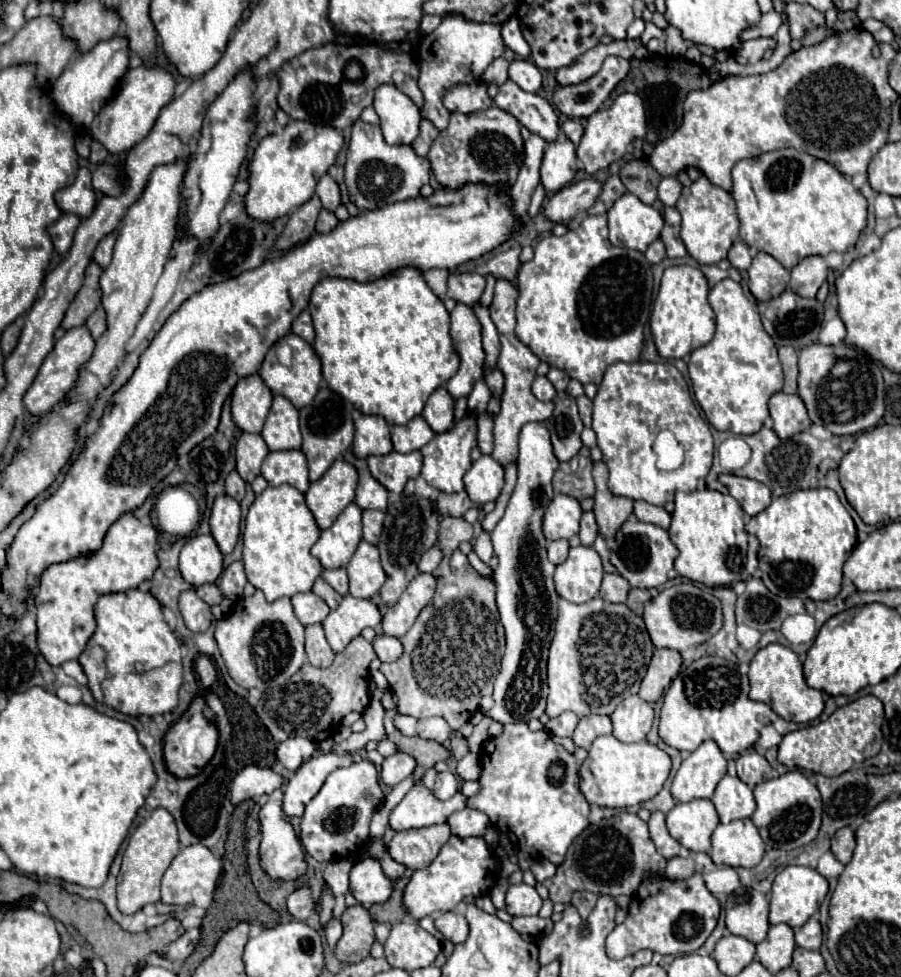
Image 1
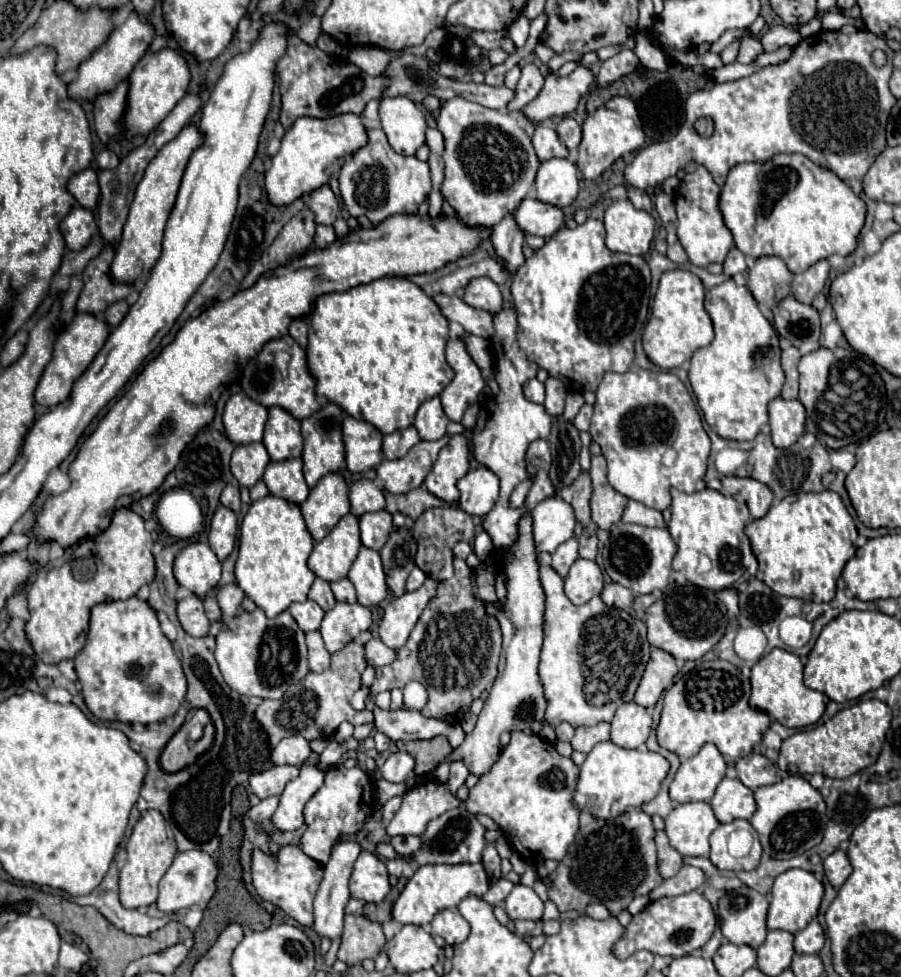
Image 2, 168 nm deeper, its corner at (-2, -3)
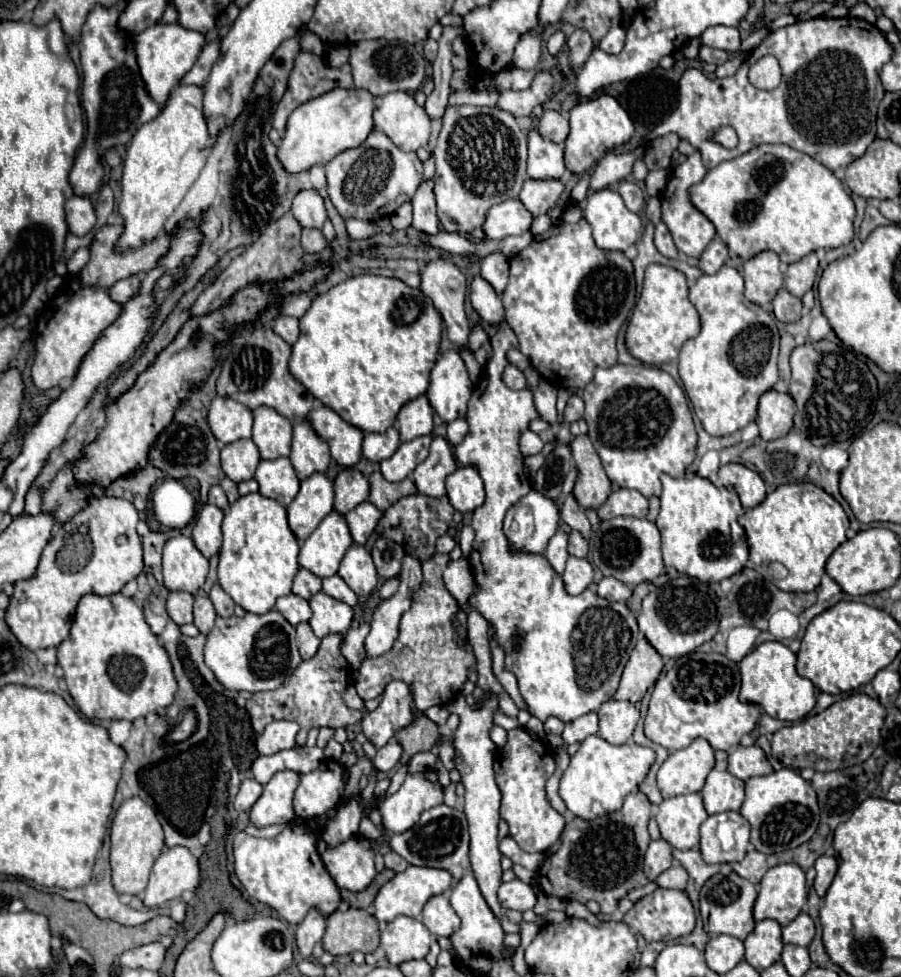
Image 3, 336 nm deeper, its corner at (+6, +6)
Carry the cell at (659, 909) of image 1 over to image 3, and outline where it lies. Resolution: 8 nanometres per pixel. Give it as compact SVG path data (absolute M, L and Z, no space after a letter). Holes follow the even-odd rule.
M658 888L652 894L644 896L634 904L632 910L628 910L622 918L636 934L642 934L648 942L652 940L662 940L662 942L672 942L676 938L688 936L694 926L696 926L696 912L694 906L684 890L668 890L668 888Z

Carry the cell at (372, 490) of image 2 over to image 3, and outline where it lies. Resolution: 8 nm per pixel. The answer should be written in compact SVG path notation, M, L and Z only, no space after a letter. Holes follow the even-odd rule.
M346 468L346 470L342 470L336 476L334 490L336 490L334 510L338 514L346 514L354 506L358 506L358 504L368 500L368 496L370 496L370 482L360 470Z

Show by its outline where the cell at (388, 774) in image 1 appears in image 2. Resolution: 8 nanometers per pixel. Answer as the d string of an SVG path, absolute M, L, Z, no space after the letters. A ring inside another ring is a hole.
M398 751L398 753L392 753L386 759L386 763L382 765L380 773L390 783L402 783L412 775L412 769L414 769L412 755L408 755L406 751Z

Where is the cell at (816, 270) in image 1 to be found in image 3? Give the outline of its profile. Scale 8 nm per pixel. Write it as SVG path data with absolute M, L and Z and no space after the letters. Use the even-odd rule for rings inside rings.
M810 252L802 260L790 264L786 268L786 276L784 276L786 290L790 294L802 298L804 292L812 288L812 284L816 280L816 270L818 270L818 256L814 252Z

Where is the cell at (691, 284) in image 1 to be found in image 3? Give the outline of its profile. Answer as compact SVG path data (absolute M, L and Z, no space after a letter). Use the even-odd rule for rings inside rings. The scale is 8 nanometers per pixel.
M662 264L648 266L642 294L626 328L626 346L630 354L644 364L672 362L678 358L682 344L698 336L698 330L700 330L700 316L694 304L688 300L686 276L670 266Z

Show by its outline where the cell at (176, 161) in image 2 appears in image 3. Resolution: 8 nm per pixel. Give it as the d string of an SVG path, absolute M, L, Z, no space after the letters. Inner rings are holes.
M176 86L168 96L162 114L140 126L128 144L118 204L118 214L124 218L124 232L116 242L116 252L144 246L164 232L164 222L196 182L214 142L202 114L202 88Z

